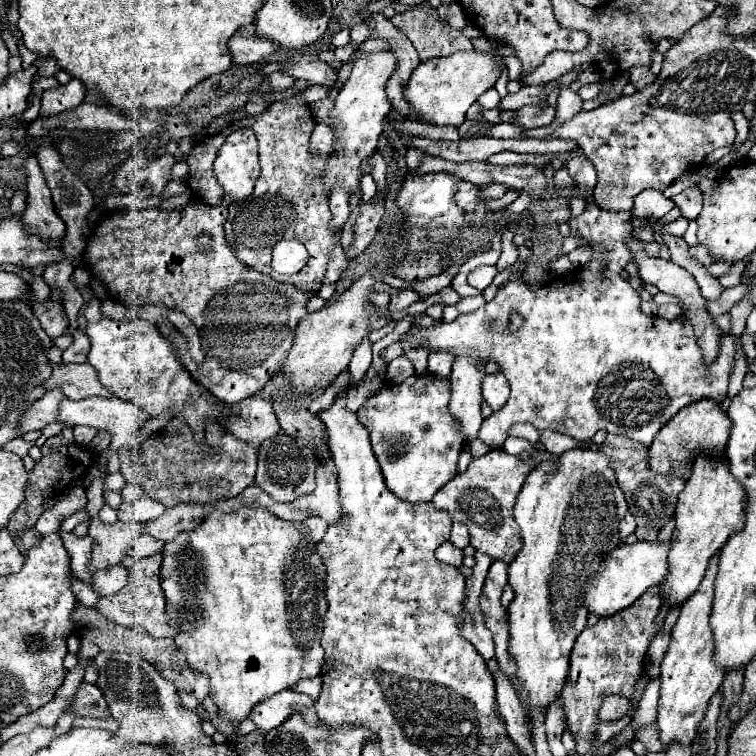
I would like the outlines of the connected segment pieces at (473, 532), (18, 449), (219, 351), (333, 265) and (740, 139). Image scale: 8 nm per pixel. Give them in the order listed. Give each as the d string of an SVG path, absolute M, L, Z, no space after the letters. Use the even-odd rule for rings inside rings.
M504 449L488 451L486 455L472 459L468 469L448 481L436 495L432 497L432 505L436 509L448 511L450 519L456 523L468 525L470 545L476 551L490 555L492 559L500 559L510 563L522 547L518 525L512 517L512 507L518 491L524 485L524 479L536 465L528 461L520 461L516 455L508 455Z
M16 437L16 439L12 439L10 443L6 443L6 449L12 451L12 453L16 453L18 457L26 457L26 455L28 455L28 449L30 449L32 445L34 445L34 443L28 443L28 441L24 441L22 437Z
M236 129L226 137L214 161L214 173L218 183L224 187L224 199L218 207L204 205L202 201L192 201L178 211L162 211L154 207L140 211L104 211L98 221L100 225L96 225L88 239L84 261L90 273L98 273L102 277L112 301L128 307L160 303L192 319L192 323L198 327L206 359L204 363L200 363L200 367L186 367L186 371L196 383L200 383L220 401L238 403L240 399L258 393L274 377L274 373L282 369L292 349L296 325L308 313L306 305L312 293L296 289L290 283L278 283L270 275L248 269L234 257L232 249L226 245L222 225L228 217L228 203L232 203L234 199L242 201L252 195L254 181L258 179L258 145L252 129ZM202 235L210 235L212 251L198 251L196 239Z
M336 243L336 249L332 251L332 257L330 257L330 263L328 263L328 271L324 275L324 283L336 283L340 273L346 269L346 265L348 265L348 259L344 257L340 243Z
M742 111L738 113L732 113L732 119L735 123L735 129L737 131L735 142L731 145L731 148L738 149L748 138L750 131L750 120L745 117Z

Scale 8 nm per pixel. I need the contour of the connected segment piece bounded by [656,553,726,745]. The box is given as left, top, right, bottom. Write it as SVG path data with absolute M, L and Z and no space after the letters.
M716 553L706 569L706 577L702 579L698 591L690 595L682 607L680 617L672 629L670 647L664 655L662 667L660 667L660 701L658 701L658 731L660 741L664 745L670 745L672 741L680 741L682 745L690 745L696 737L698 725L706 713L710 697L720 689L722 679L726 671L714 663L714 633L710 627L710 613L714 603L714 577L718 573L718 559Z

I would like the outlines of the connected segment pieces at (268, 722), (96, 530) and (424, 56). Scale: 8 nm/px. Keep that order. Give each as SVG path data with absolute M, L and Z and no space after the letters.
M288 689L260 701L260 705L256 705L252 709L250 719L254 721L254 725L258 729L270 731L270 729L276 729L278 725L282 725L292 715L292 711L300 711L304 715L306 723L318 725L314 699L304 693L296 693L296 691L288 691Z
M92 517L92 523L88 525L88 537L92 539L92 559L90 559L90 571L96 571L100 567L118 565L126 557L126 547L134 537L134 531L126 523L102 523L98 517Z
M432 7L396 13L390 21L412 41L420 61L446 57L460 49L472 49L470 39L462 31L452 29L448 23L442 23Z

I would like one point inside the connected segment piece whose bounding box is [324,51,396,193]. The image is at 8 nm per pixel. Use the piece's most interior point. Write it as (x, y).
(362, 104)

